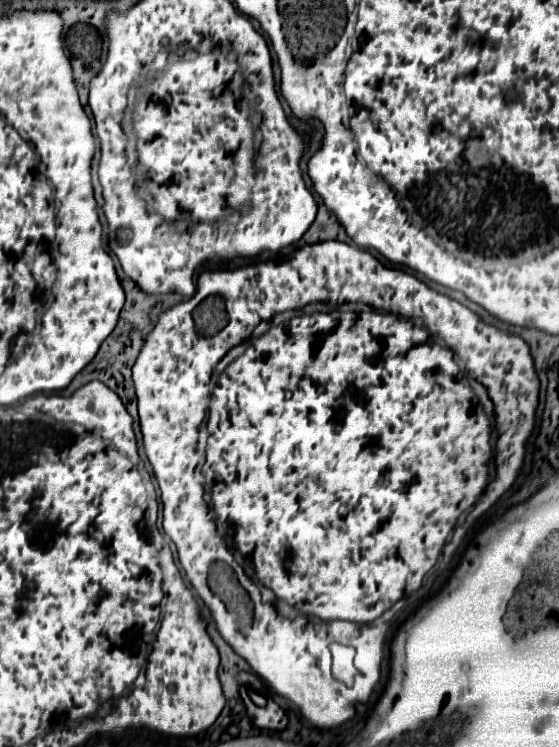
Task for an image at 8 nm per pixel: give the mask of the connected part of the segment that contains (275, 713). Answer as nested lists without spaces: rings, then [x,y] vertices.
[[[240,687],[240,695],[242,695],[244,707],[246,707],[246,711],[248,711],[248,717],[250,717],[250,721],[252,721],[256,727],[260,727],[260,729],[270,729],[270,731],[282,731],[282,729],[288,725],[288,717],[286,717],[286,713],[284,713],[284,709],[280,709],[272,699],[268,701],[266,707],[256,707],[256,705],[250,701],[250,697],[248,697],[248,693],[246,693],[244,687]]]

